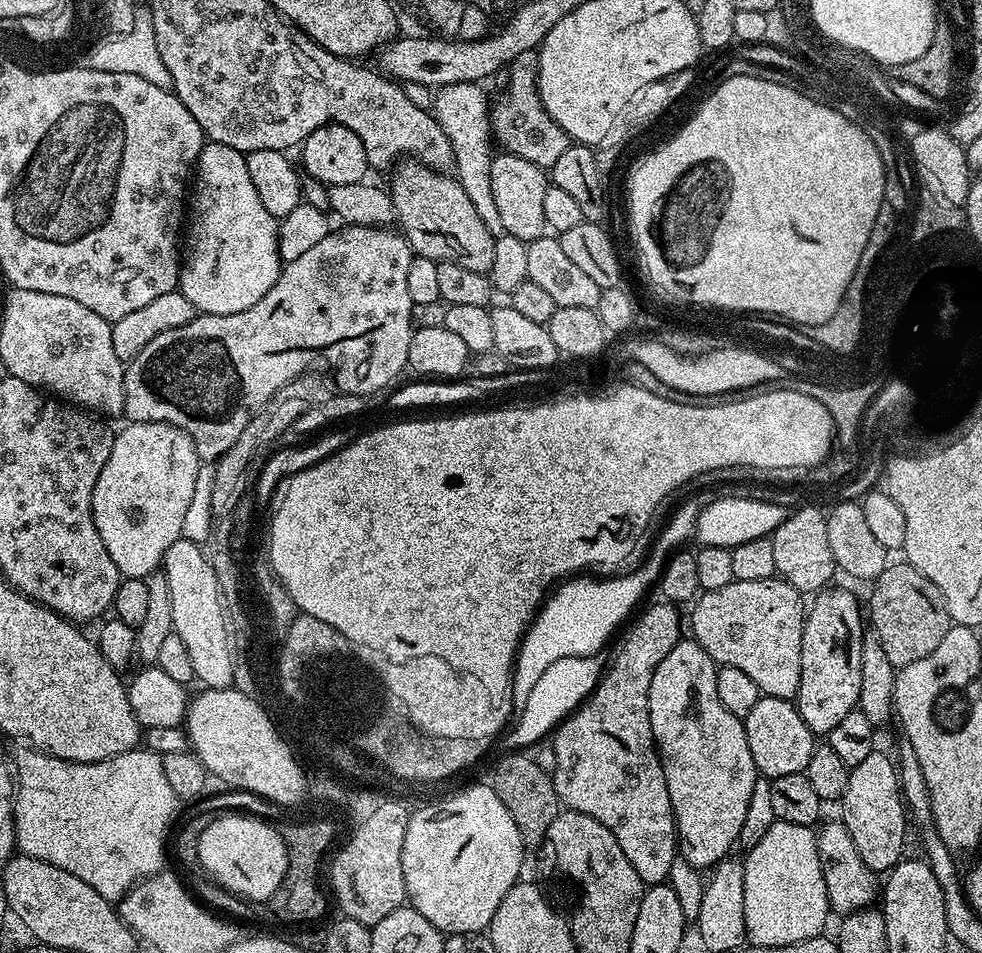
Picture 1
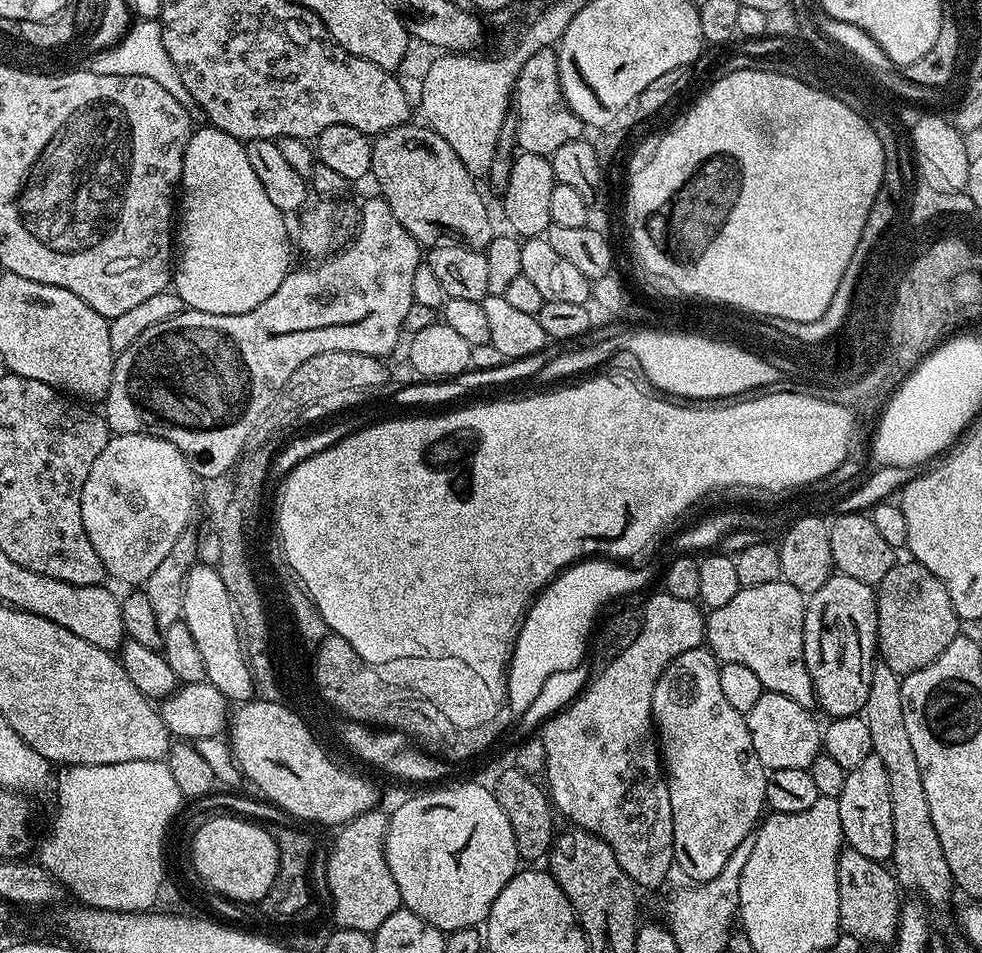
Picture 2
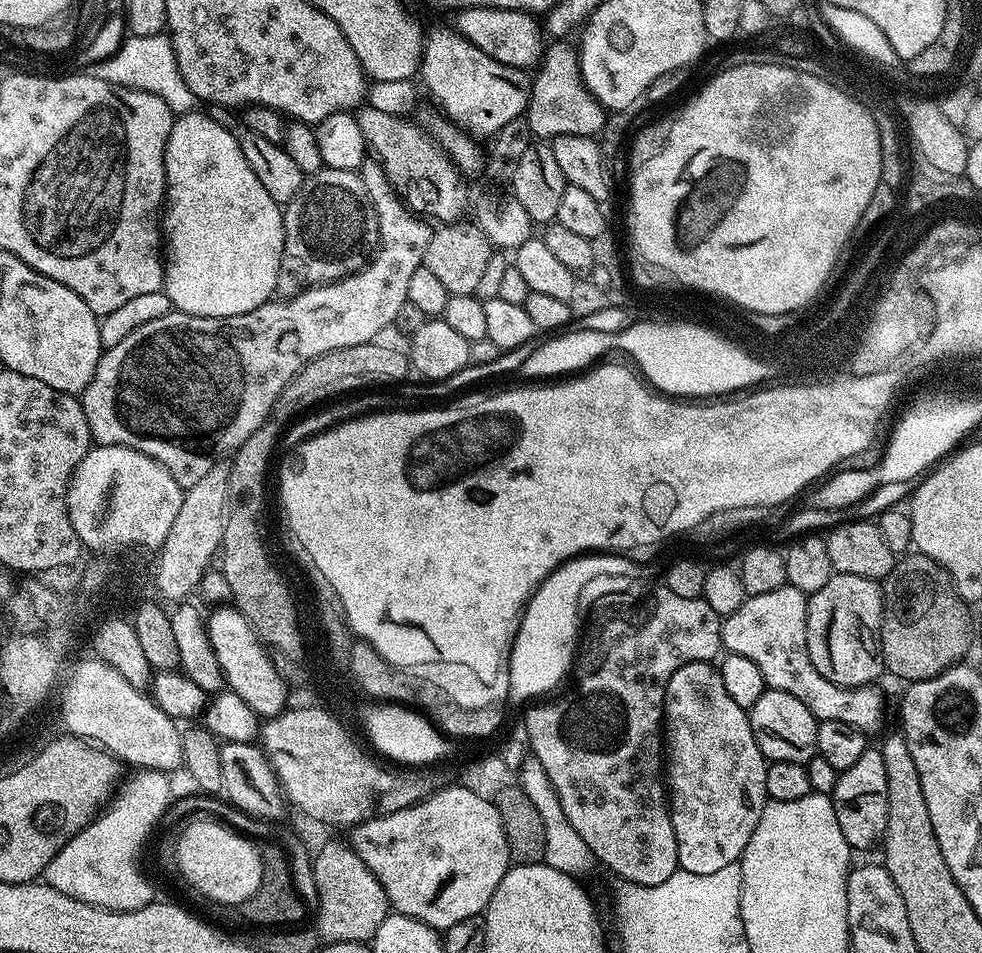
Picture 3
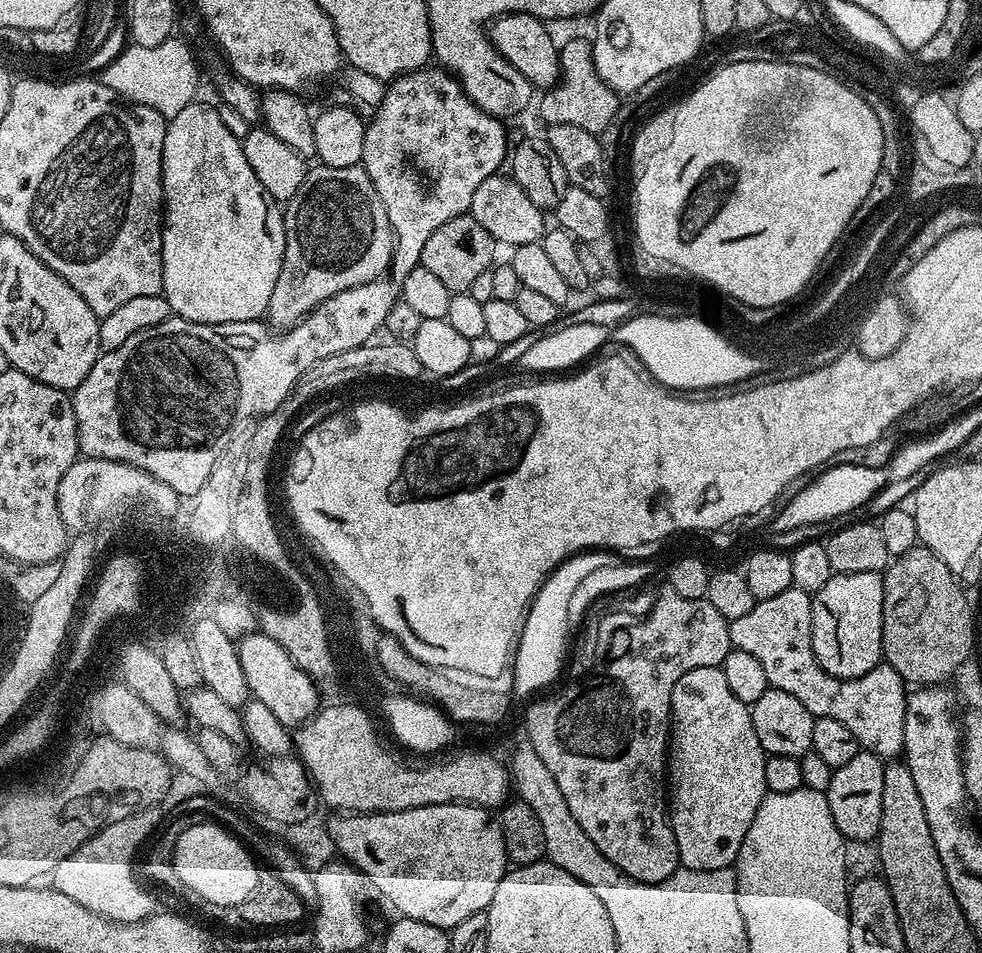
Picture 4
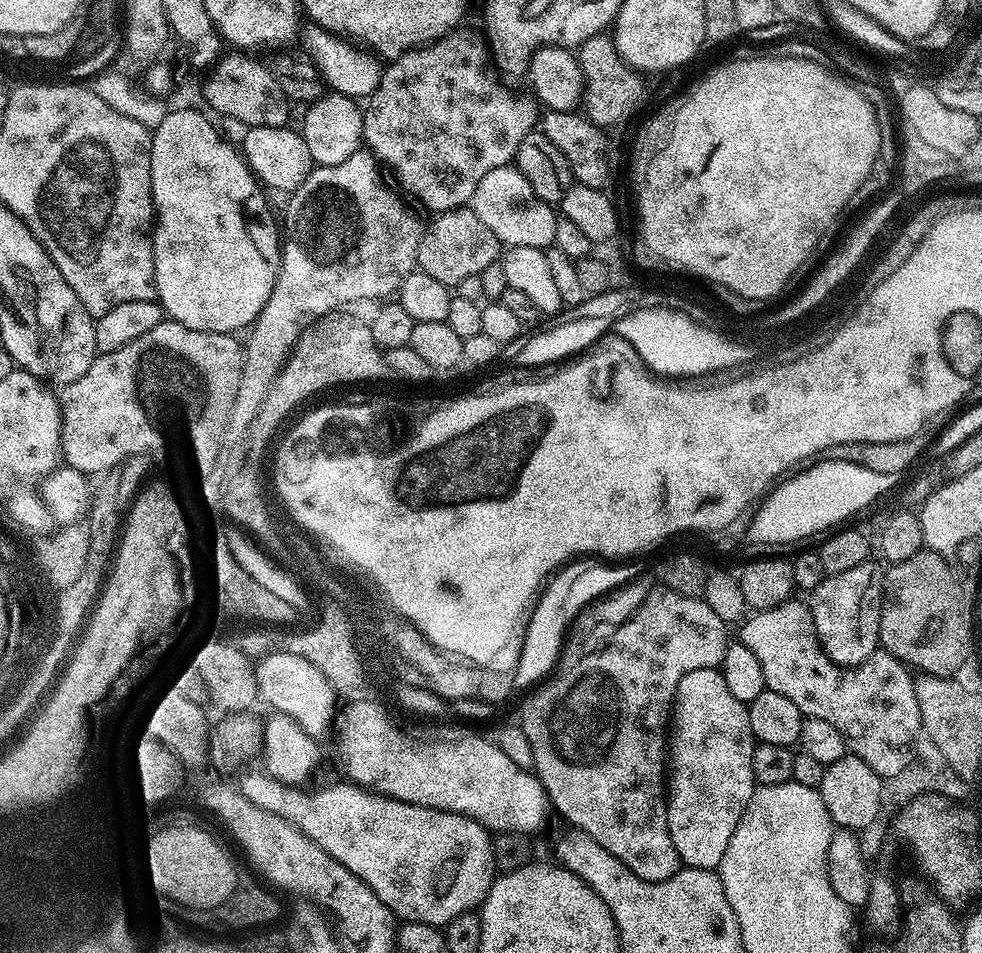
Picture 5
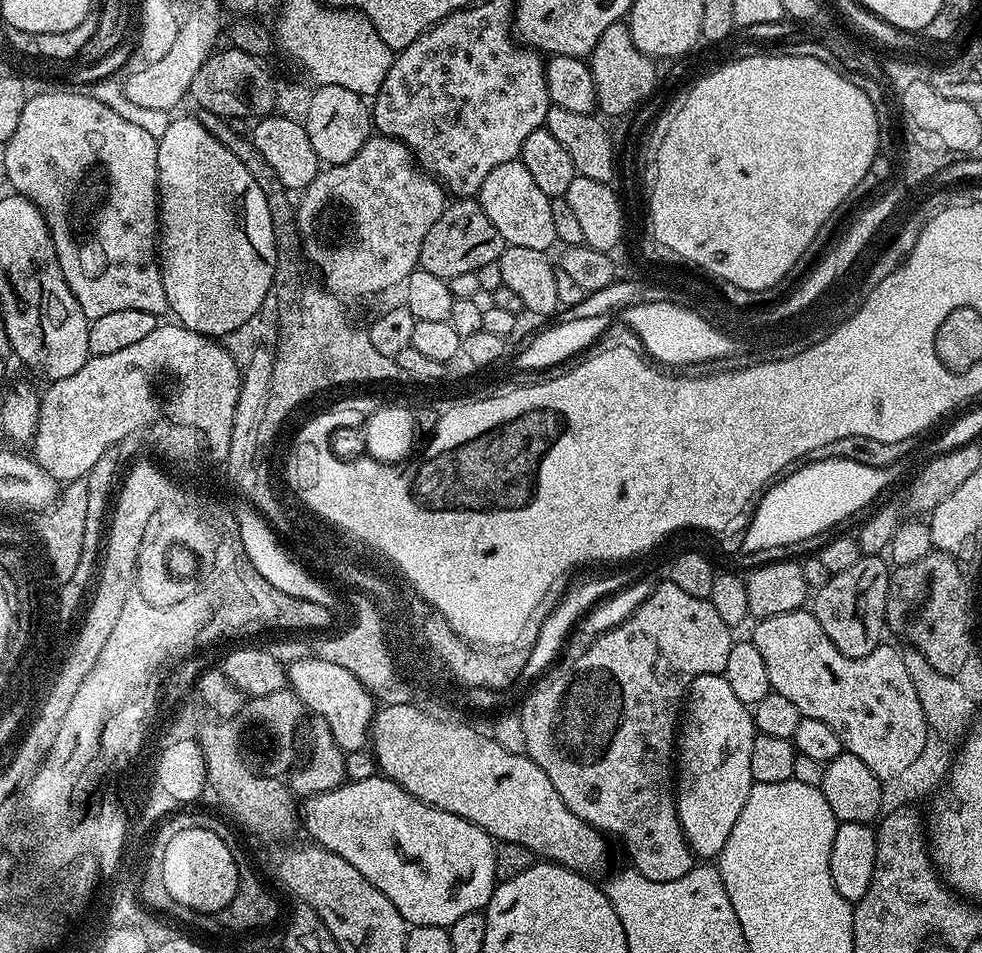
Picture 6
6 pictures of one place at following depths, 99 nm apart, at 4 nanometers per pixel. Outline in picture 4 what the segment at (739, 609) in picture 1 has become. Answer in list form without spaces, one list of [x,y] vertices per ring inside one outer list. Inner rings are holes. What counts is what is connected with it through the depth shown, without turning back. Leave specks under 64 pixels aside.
[[[800,588],[782,590],[775,598],[758,600],[754,607],[731,621],[728,633],[733,648],[754,654],[769,685],[794,694],[815,718],[835,718],[847,726],[861,749],[881,758],[896,758],[904,750],[906,702],[910,692],[904,679],[883,662],[853,680],[831,676],[818,662],[812,645],[812,596]]]

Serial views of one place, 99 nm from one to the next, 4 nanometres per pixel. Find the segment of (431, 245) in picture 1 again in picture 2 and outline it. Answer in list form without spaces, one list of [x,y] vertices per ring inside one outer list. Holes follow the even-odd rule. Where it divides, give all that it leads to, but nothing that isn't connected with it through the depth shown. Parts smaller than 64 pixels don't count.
[[[409,122],[399,124],[390,130],[381,132],[372,140],[372,170],[371,179],[376,179],[379,195],[394,210],[394,218],[406,226],[406,230],[422,246],[431,246],[447,241],[451,238],[456,242],[463,242],[469,248],[485,249],[494,235],[492,216],[484,205],[484,196],[480,193],[477,177],[462,166],[462,158],[454,154],[450,142],[442,138],[432,128],[423,123]]]

